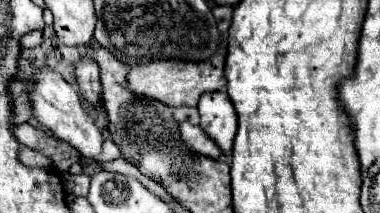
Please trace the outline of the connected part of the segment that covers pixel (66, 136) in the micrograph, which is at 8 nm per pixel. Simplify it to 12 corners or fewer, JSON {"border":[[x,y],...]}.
{"border":[[55,70],[29,96],[39,124],[97,162],[103,134]]}

